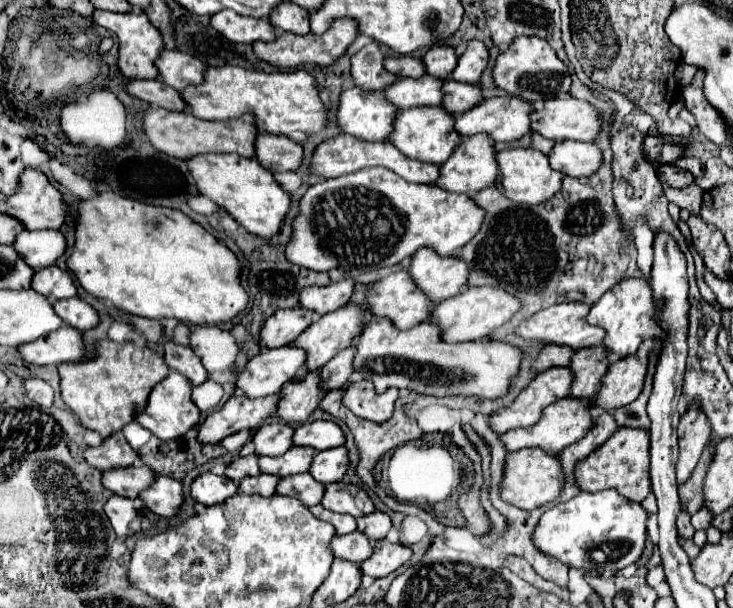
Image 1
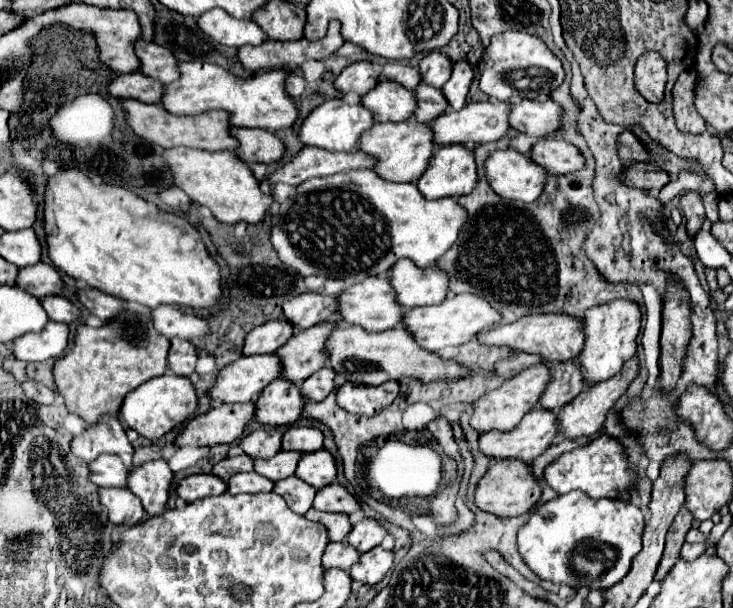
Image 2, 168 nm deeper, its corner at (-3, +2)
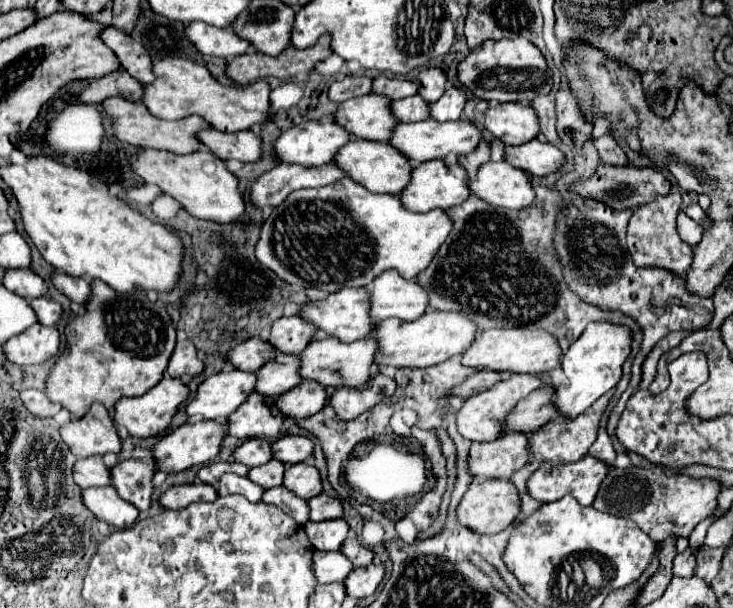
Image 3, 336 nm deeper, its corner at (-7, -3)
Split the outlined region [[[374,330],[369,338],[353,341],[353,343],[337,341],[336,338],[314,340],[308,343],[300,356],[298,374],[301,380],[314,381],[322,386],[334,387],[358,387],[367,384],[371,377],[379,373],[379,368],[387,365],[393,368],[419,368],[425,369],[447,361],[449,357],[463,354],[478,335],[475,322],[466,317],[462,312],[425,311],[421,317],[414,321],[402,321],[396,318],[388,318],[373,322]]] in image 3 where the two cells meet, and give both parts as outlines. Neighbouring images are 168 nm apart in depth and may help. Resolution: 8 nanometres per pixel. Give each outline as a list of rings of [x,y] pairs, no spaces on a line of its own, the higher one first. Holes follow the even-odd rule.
[[[425,311],[414,321],[388,318],[373,322],[374,330],[369,338],[377,341],[375,364],[393,368],[425,369],[447,361],[449,357],[463,354],[478,335],[475,322],[462,312]]]
[[[336,338],[314,340],[308,343],[300,356],[298,374],[301,380],[314,381],[322,386],[334,387],[358,387],[367,384],[371,377],[379,373],[375,364],[377,341],[372,338],[353,341],[353,343],[337,341]]]

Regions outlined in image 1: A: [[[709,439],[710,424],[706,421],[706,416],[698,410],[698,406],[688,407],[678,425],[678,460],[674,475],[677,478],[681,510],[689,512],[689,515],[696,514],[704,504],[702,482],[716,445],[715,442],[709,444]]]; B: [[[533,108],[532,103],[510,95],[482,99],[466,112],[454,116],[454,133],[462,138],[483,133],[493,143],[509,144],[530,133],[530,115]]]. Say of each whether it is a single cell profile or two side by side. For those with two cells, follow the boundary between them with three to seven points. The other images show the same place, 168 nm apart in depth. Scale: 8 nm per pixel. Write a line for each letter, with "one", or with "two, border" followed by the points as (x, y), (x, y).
A: two, border (709, 444), (702, 450), (698, 462), (690, 475), (683, 483), (678, 485)
B: one

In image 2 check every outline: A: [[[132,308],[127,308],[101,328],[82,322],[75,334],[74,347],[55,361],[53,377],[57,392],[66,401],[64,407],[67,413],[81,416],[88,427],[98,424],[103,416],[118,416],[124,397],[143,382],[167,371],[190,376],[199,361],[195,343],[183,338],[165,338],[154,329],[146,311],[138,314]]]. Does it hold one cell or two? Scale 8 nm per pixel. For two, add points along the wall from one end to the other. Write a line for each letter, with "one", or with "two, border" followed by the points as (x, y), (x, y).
A: two, border (169, 339), (166, 356), (169, 370)

